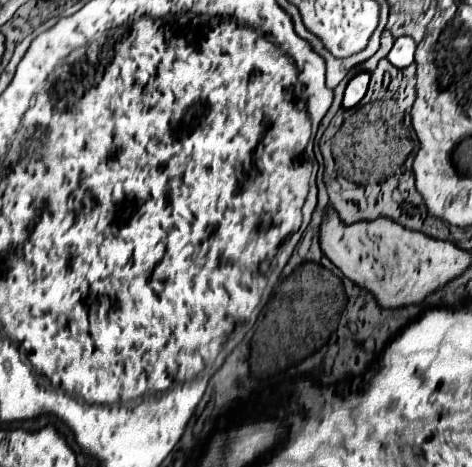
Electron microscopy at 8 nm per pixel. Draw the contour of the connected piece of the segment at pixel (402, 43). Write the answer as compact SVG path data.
M401 36L395 40L391 52L387 54L389 62L397 68L405 68L409 64L413 64L413 54L415 54L415 42L409 36Z

